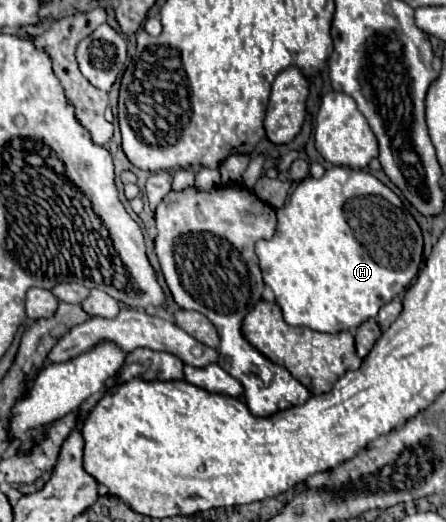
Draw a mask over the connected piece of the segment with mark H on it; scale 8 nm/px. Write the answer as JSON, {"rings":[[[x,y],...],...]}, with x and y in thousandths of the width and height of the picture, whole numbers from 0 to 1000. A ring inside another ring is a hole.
{"rings":[[[744,318],[726,330],[722,341],[682,341],[677,349],[668,349],[668,356],[659,360],[659,368],[650,372],[646,387],[619,402],[623,410],[623,437],[619,437],[619,448],[610,460],[583,460],[574,464],[574,490],[583,498],[583,513],[587,513],[587,525],[592,525],[592,540],[610,552],[614,567],[619,567],[619,579],[628,582],[632,590],[632,602],[637,602],[637,613],[650,621],[650,625],[686,625],[686,628],[700,628],[709,636],[767,636],[767,632],[789,632],[789,628],[803,628],[816,613],[825,609],[839,609],[852,594],[852,586],[870,582],[879,571],[888,571],[897,559],[906,559],[919,544],[919,536],[933,533],[937,517],[942,517],[942,502],[946,502],[946,475],[951,475],[951,464],[946,464],[946,444],[942,444],[942,433],[937,425],[924,418],[924,410],[910,406],[901,383],[865,356],[857,352],[848,341],[839,341],[834,333],[825,330],[812,330],[812,326],[789,326],[780,318]],[[852,437],[870,437],[870,490],[857,487],[857,467],[852,467],[852,456],[848,456],[848,441]]]}

